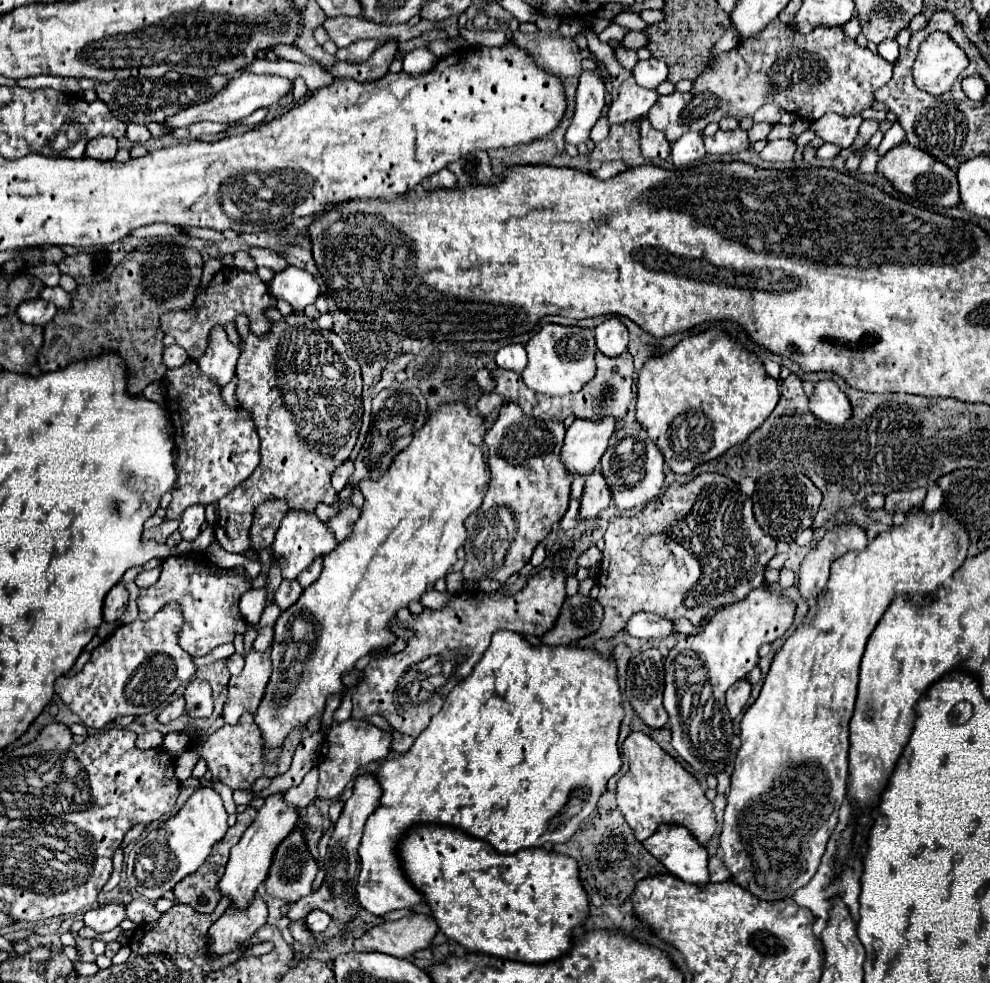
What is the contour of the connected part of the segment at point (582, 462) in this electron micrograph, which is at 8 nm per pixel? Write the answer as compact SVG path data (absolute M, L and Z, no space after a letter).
M604 418L602 422L574 420L566 430L564 448L560 460L572 476L590 476L598 464L600 456L608 448L608 440L614 432L614 420Z

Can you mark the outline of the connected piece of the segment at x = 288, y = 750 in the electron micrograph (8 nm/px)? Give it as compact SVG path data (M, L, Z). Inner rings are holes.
M246 712L244 716L240 716L240 720L230 726L230 724L224 724L222 728L218 728L214 734L210 734L206 738L206 742L192 749L188 749L182 755L176 758L176 778L180 782L186 781L191 777L191 771L193 766L199 759L206 760L208 764L208 770L212 772L214 778L218 778L222 784L230 786L232 790L238 790L238 788L250 788L254 784L256 778L266 776L270 779L277 775L286 773L291 765L294 752L302 740L302 727L296 728L282 745L282 752L280 758L276 764L268 764L264 762L262 754L264 754L264 742L262 742L262 736L260 736L260 730L258 726L254 724L254 716L250 712Z

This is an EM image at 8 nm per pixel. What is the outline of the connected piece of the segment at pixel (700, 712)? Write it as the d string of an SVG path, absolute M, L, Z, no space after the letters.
M760 586L744 600L718 610L700 634L680 640L664 660L664 708L670 716L672 746L698 772L718 776L726 766L732 766L732 736L736 734L726 708L726 690L758 664L760 646L774 642L790 628L794 608L794 602Z

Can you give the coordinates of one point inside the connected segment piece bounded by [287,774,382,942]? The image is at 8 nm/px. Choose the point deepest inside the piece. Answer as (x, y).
(335, 896)

